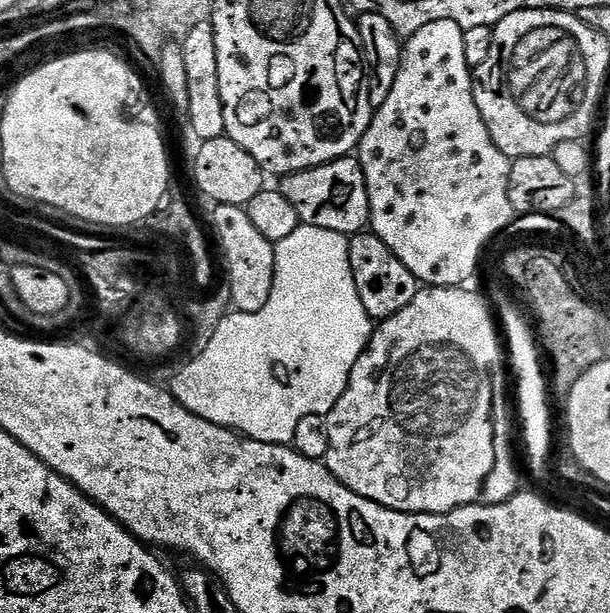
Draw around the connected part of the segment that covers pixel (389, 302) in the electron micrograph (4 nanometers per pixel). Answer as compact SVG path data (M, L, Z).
M371 230L356 233L348 241L348 253L350 254L350 266L354 274L354 286L358 286L358 298L362 298L362 306L366 306L366 314L373 320L379 322L398 314L402 306L410 306L410 302L418 291L418 281L402 262L378 238Z

